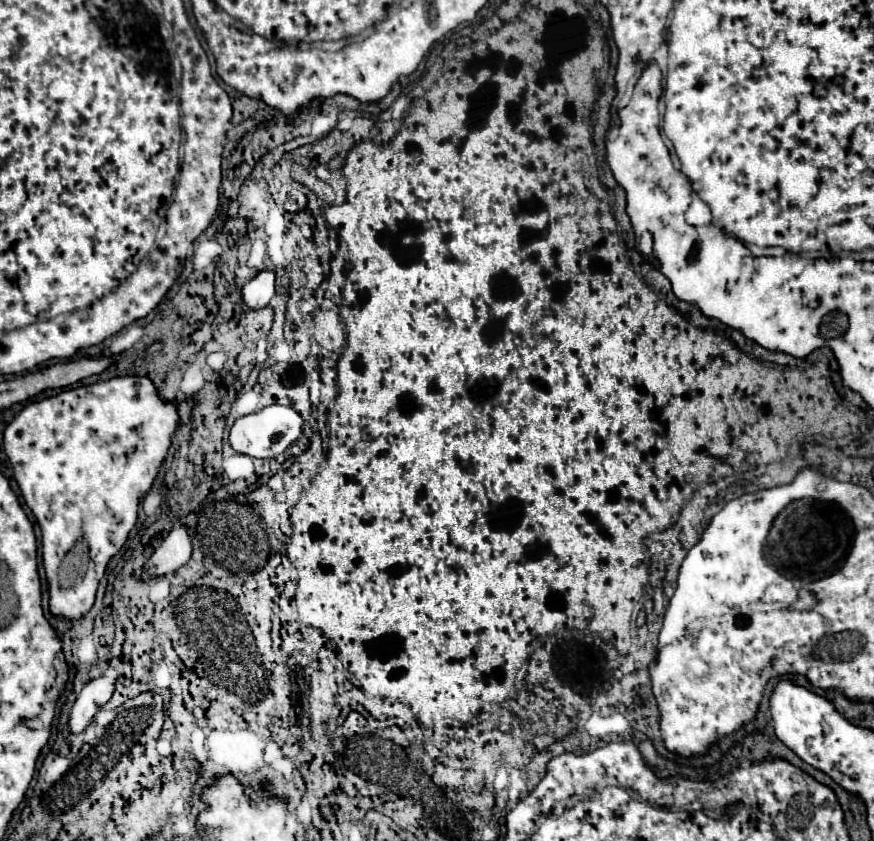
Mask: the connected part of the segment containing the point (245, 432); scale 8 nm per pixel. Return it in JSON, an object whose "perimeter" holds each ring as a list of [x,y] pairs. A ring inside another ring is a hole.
{"perimeter":[[[272,404],[268,408],[258,410],[256,414],[242,416],[230,428],[230,444],[236,452],[248,454],[254,458],[274,458],[282,454],[288,446],[296,444],[304,436],[304,418],[290,406]]]}

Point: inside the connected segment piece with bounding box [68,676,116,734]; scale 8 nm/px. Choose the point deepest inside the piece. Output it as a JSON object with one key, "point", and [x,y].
{"point":[97,692]}

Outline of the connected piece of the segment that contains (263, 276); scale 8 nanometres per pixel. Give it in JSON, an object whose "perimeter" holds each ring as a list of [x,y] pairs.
{"perimeter":[[[262,270],[242,288],[242,300],[246,306],[258,310],[270,304],[274,290],[276,290],[276,272]]]}

